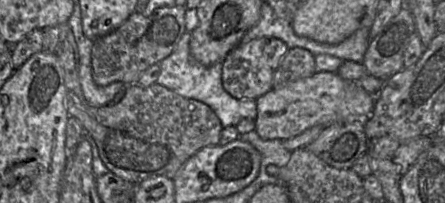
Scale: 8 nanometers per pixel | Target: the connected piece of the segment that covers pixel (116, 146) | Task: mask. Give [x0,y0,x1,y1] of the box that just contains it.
[55,23,223,185]

